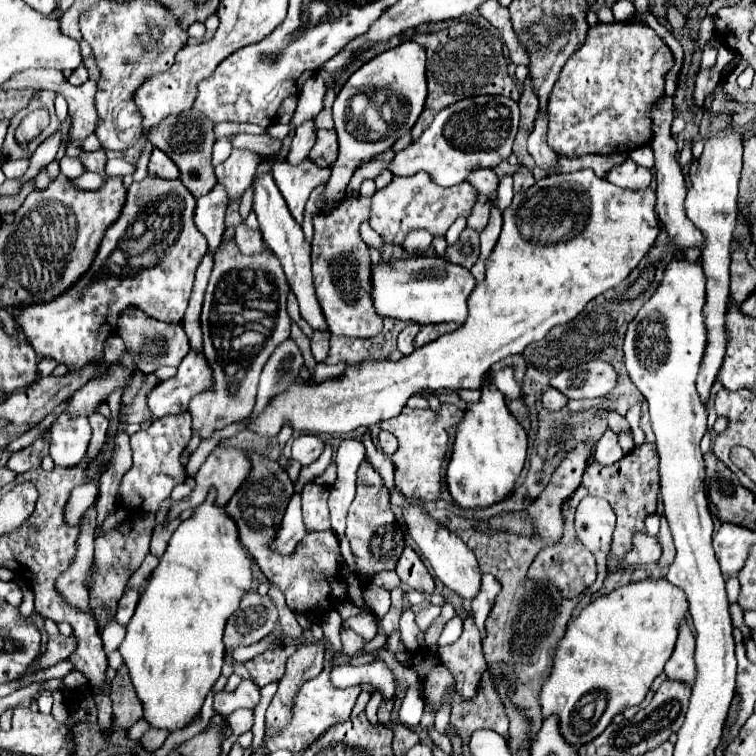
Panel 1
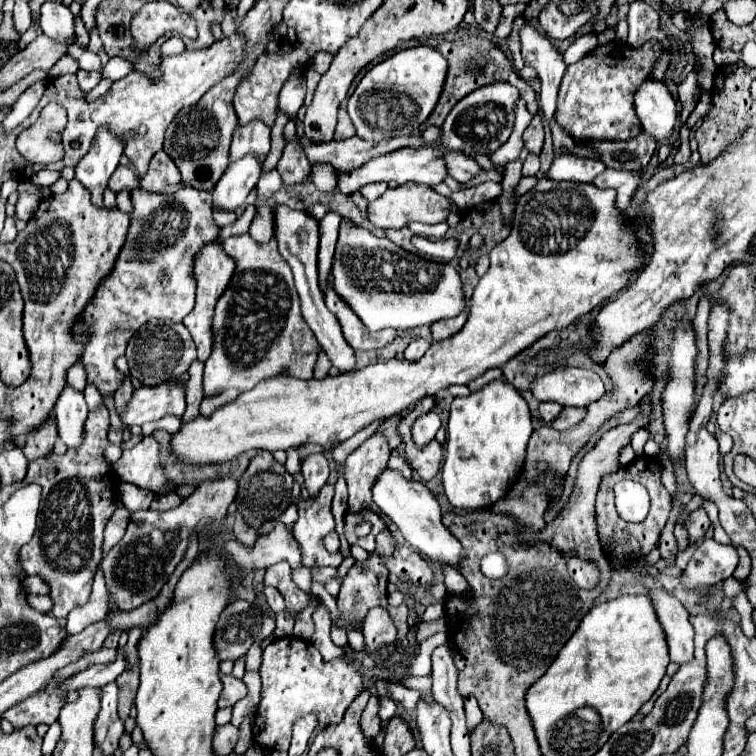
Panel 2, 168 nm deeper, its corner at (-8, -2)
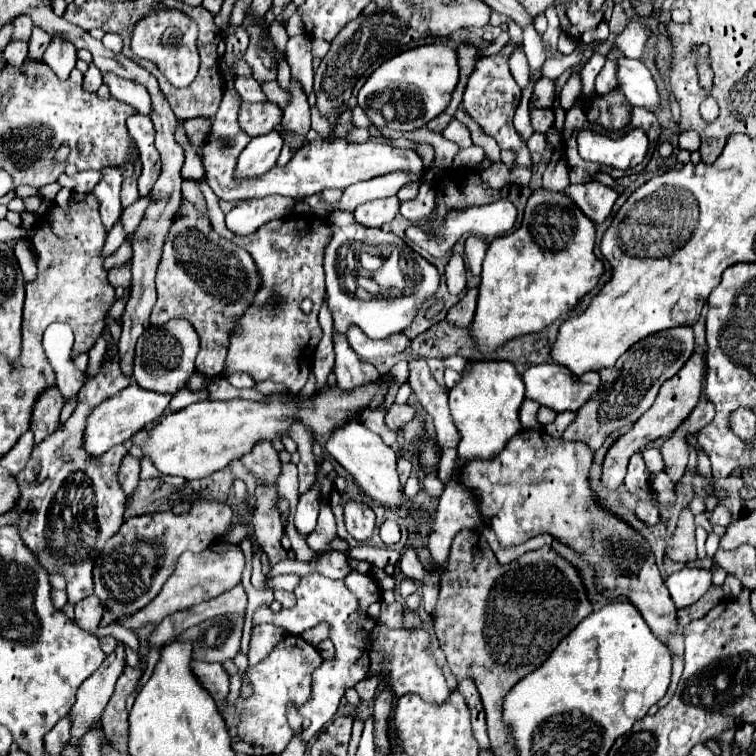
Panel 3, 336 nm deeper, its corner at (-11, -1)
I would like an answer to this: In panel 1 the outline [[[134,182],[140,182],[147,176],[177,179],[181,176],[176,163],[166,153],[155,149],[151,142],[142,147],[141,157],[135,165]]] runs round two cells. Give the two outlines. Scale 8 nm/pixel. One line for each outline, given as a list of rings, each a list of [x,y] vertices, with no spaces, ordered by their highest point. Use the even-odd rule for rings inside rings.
[[[148,142],[142,147],[141,150],[141,157],[138,160],[137,164],[135,165],[135,172],[133,173],[133,180],[134,182],[140,182],[145,177],[149,176],[148,174],[148,165],[150,160],[150,154],[152,154],[152,150],[154,150],[154,146],[151,144],[151,142]]]
[[[154,149],[150,154],[148,174],[163,179],[177,179],[181,176],[176,163],[160,149]]]

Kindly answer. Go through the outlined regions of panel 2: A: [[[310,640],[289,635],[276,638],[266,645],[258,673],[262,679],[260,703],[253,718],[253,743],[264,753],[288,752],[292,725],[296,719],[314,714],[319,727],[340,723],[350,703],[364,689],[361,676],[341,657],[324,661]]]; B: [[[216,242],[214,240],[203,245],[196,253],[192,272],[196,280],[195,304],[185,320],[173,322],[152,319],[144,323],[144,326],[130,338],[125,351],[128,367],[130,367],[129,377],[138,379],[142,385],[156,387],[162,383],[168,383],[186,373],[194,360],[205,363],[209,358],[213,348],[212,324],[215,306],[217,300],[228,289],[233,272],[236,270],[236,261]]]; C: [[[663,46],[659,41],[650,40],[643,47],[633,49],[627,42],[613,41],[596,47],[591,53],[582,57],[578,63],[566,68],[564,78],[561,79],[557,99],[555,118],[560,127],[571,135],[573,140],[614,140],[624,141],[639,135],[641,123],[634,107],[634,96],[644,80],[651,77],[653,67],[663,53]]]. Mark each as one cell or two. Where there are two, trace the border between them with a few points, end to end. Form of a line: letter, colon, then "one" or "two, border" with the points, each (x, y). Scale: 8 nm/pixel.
A: one
B: two, border (184, 321), (184, 325), (195, 344), (197, 359)
C: one

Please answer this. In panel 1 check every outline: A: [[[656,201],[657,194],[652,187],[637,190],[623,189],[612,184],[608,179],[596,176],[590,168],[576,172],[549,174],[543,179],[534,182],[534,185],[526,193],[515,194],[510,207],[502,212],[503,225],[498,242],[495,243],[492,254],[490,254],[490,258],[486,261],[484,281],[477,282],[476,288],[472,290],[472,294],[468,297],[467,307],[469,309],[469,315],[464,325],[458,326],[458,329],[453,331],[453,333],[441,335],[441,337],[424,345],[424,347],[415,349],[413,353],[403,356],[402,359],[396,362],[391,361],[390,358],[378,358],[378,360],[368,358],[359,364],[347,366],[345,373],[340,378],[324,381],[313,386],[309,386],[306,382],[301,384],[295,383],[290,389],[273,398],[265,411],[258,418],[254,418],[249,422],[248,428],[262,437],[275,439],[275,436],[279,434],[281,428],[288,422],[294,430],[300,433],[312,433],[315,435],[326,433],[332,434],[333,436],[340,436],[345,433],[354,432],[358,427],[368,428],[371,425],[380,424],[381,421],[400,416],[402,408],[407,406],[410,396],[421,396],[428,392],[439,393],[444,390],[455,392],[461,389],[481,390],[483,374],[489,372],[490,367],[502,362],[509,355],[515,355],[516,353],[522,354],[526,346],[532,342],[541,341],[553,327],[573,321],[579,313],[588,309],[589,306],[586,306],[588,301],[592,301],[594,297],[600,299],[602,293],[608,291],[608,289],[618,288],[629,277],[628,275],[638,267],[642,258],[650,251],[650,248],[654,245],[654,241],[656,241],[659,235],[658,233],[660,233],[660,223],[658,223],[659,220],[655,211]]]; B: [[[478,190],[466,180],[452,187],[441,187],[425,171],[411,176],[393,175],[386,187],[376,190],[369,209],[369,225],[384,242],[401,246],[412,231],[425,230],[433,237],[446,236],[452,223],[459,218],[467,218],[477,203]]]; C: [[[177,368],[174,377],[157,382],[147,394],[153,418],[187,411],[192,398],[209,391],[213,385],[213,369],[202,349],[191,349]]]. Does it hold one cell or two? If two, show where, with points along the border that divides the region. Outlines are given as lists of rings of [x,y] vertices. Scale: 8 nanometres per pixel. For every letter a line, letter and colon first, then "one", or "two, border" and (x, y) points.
A: one
B: one
C: one

